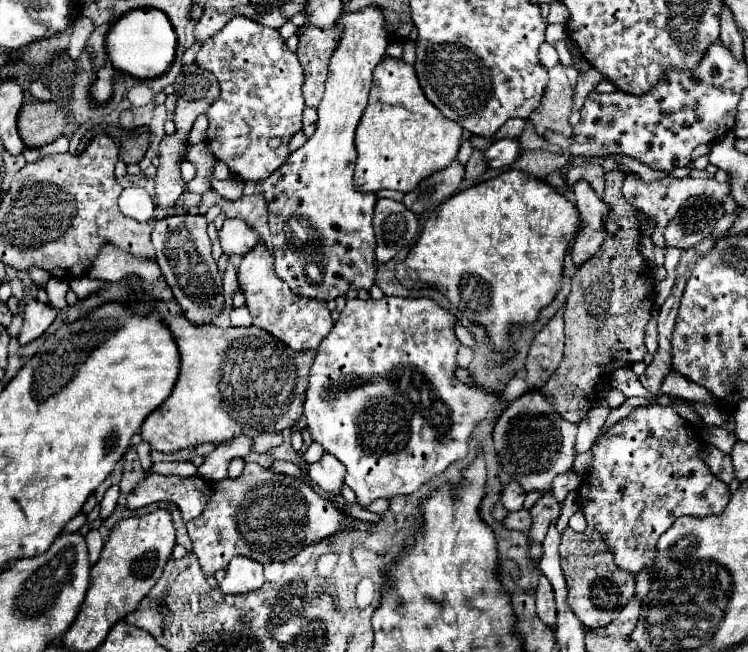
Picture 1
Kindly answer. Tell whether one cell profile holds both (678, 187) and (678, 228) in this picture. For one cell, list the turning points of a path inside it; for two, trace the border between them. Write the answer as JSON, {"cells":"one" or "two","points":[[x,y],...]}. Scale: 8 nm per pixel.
{"cells":"two","points":[[671,221],[678,215],[679,209],[694,196],[706,195],[711,199],[723,202]]}

